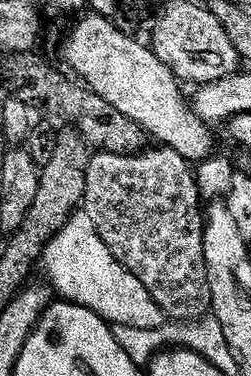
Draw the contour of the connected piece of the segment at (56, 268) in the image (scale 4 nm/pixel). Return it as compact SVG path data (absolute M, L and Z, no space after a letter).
M84 209L73 215L68 225L48 243L41 263L43 269L45 267L49 273L48 282L66 302L92 309L97 316L112 326L123 324L137 329L155 329L164 327L167 322L160 305L147 292L146 286L111 253L95 228L94 221Z

